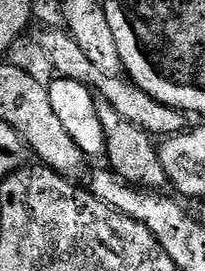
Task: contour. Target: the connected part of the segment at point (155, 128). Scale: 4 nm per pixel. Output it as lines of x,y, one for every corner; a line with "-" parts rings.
43,29
40,32
40,35
37,35
37,41
45,49
49,58
53,60
53,69
58,78
90,85
97,92
99,99
109,101
109,105
113,105
113,109
117,109
117,113
121,113
126,119
133,121
133,125
145,129
153,137
181,135
188,130
188,112
181,111
178,107
170,107
149,97
149,93
145,93
137,84
125,77
101,73
101,69
97,69
97,65
93,65
93,61
89,61
88,55
82,51
81,45
77,45
77,41
70,31

